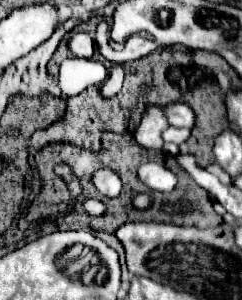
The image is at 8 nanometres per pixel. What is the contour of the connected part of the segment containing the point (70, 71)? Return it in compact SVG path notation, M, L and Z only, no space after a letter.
M69 58L61 62L61 74L57 86L63 98L81 94L89 86L99 86L107 78L107 68L87 58Z

